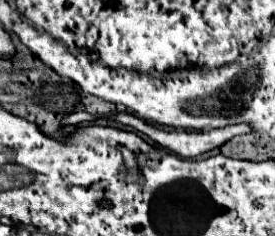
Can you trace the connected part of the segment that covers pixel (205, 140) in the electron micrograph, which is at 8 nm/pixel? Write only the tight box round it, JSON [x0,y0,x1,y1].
[109,113,251,157]

